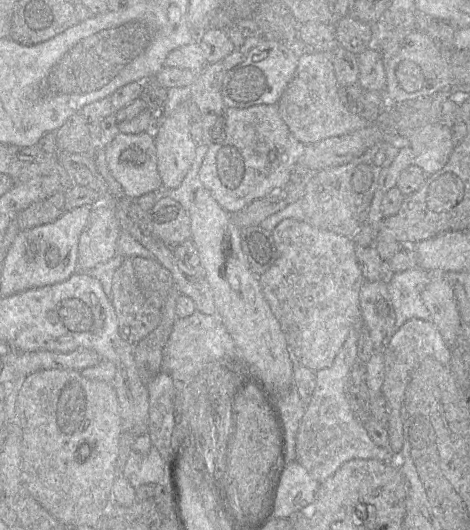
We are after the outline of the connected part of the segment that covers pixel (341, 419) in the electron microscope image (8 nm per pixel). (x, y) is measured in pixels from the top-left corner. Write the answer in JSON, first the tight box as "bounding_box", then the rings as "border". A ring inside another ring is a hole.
{"bounding_box":[296,320,382,482],"border":[[[363,320],[356,322],[336,355],[331,366],[316,372],[316,387],[296,435],[297,461],[319,482],[335,473],[344,463],[353,459],[380,459],[382,447],[370,438],[365,425],[354,416],[345,395],[348,375],[357,361],[357,342]]]}

